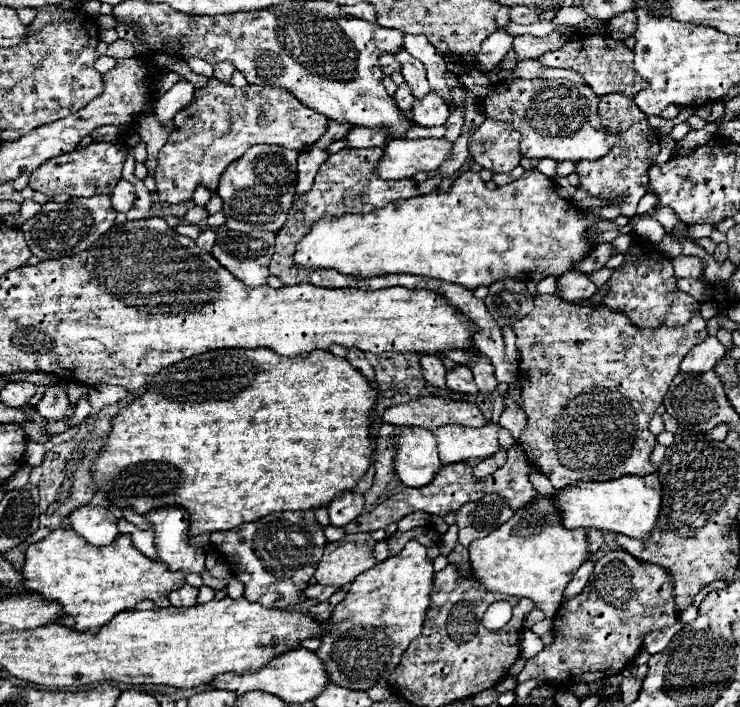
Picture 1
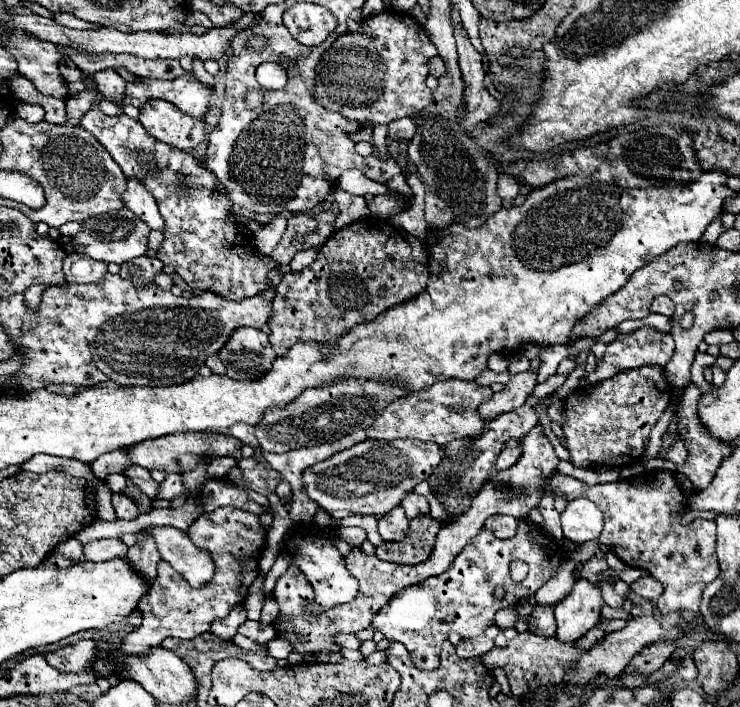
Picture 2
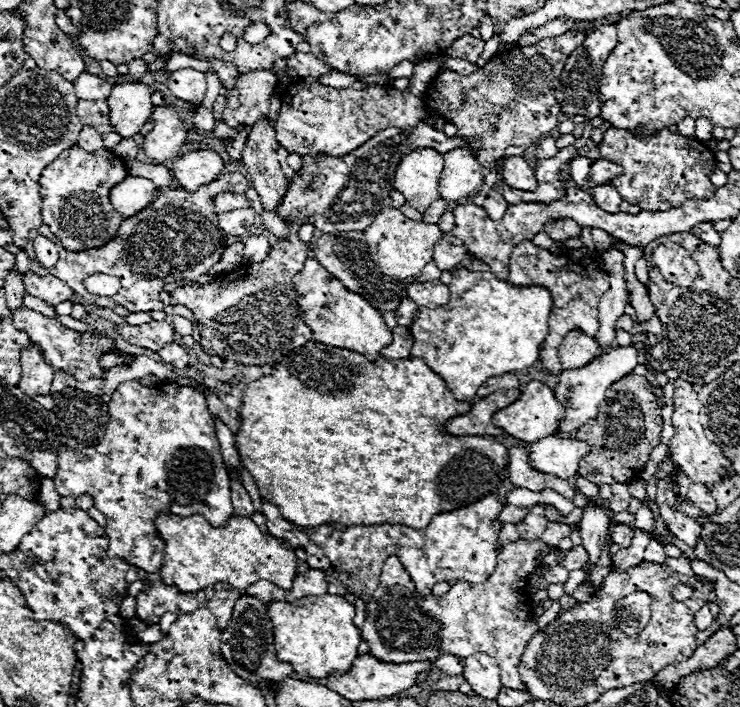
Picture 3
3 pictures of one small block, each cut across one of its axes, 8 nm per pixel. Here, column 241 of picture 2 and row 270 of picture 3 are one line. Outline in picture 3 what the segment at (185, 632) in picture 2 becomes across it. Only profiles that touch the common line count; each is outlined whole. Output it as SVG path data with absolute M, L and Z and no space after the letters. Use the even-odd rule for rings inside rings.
M520 242L510 256L510 274L506 282L514 286L546 286L552 294L552 312L550 312L550 334L542 344L540 362L546 370L560 374L562 366L558 360L558 346L572 328L580 328L584 334L594 336L598 332L598 302L600 296L610 288L608 274L598 266L596 254L590 254L588 248L580 250L566 249L562 254L552 254L536 244Z

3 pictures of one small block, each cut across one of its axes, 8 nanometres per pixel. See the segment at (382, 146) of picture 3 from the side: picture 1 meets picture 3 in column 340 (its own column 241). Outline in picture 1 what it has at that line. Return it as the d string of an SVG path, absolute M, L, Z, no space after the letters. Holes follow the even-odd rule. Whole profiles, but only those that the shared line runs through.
M252 146L244 156L240 156L224 170L216 192L224 200L222 212L226 216L226 226L230 230L278 232L282 228L282 224L286 222L286 214L292 206L292 198L296 194L296 158L296 150L284 150L282 146Z

